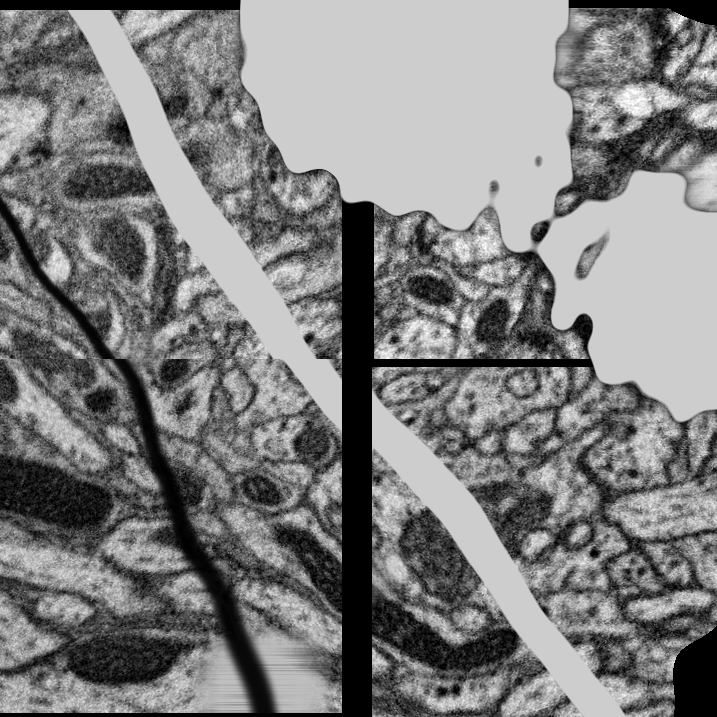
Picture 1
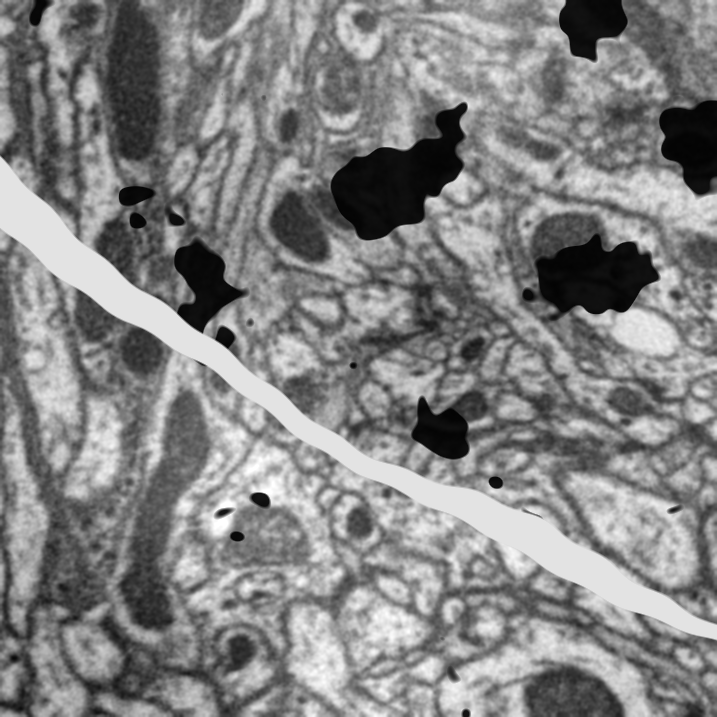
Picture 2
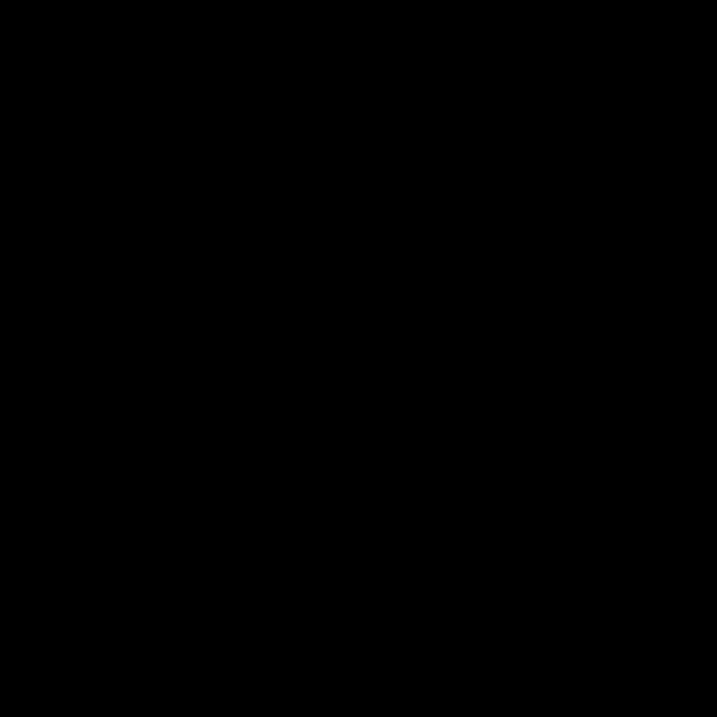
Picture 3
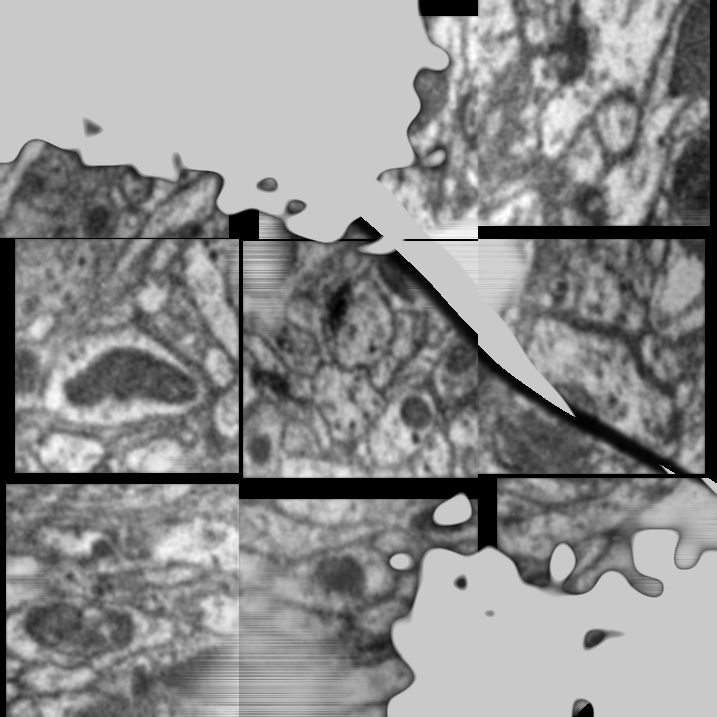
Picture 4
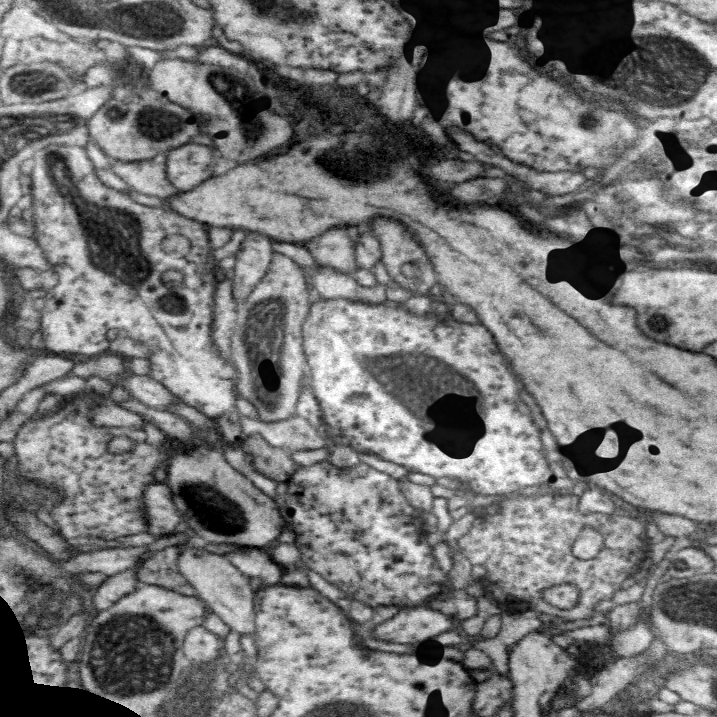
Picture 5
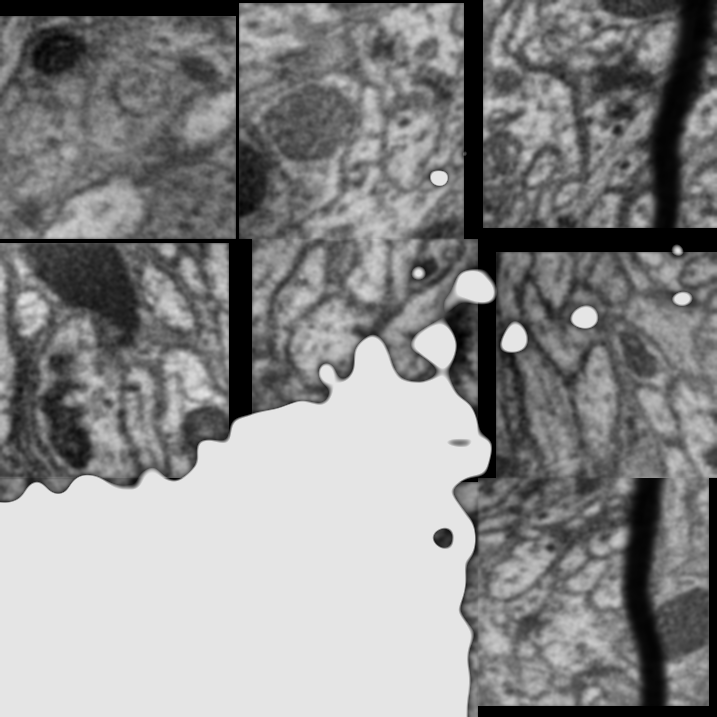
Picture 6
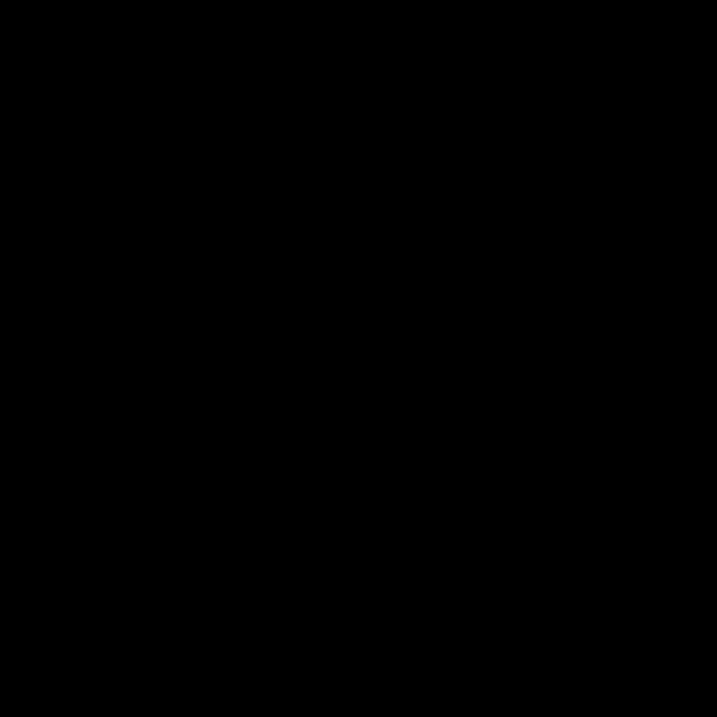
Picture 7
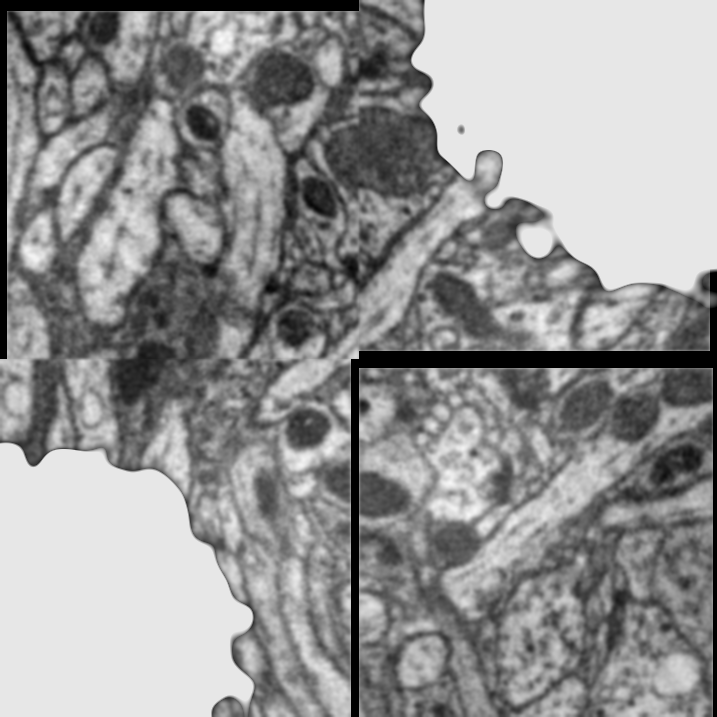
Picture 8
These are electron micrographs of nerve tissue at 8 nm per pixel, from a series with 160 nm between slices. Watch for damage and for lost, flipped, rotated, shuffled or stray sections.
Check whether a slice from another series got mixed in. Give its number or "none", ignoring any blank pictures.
5

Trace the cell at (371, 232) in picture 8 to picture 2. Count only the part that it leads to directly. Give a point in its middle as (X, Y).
(424, 525)

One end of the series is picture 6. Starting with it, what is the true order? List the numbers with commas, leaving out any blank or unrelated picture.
6, 4, 1, 2, 8

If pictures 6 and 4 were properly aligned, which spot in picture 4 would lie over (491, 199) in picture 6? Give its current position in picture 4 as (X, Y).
(534, 417)

